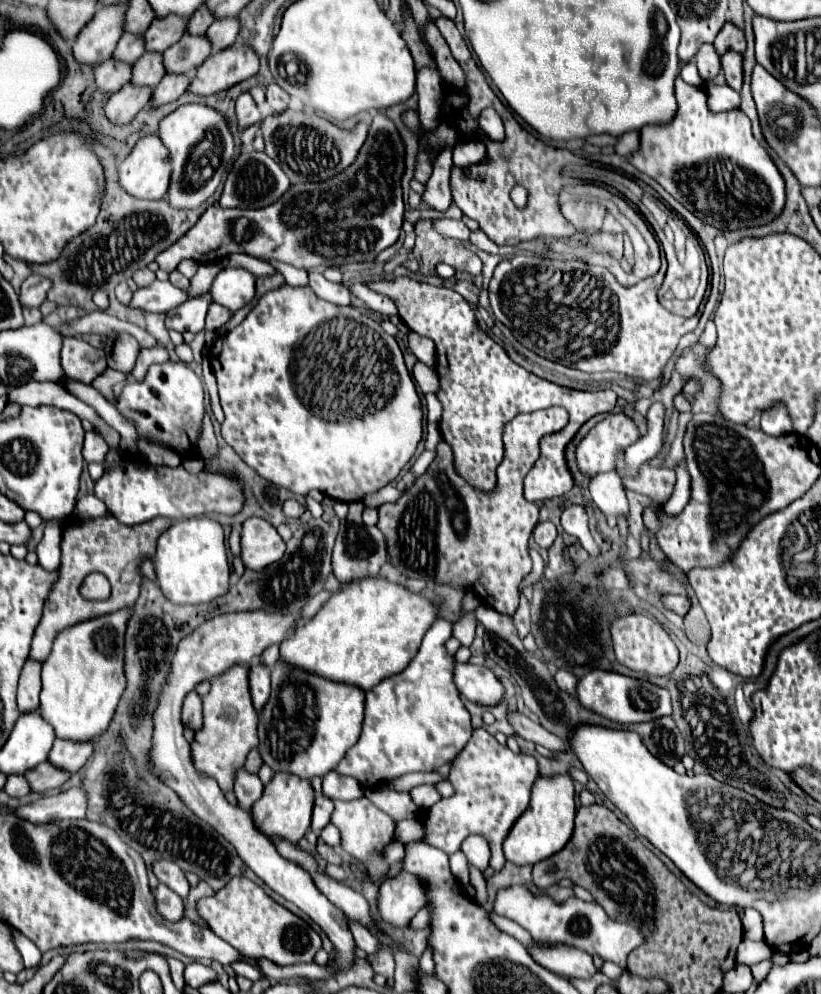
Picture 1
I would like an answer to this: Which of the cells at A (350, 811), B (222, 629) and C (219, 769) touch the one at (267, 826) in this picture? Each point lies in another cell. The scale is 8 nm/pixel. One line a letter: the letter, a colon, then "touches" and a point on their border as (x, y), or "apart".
A: apart
B: touches (257, 829)
C: apart

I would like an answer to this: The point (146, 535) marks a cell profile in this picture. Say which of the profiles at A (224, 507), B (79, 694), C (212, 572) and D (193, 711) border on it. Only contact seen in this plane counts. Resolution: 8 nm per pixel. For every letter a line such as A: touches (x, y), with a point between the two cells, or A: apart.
A: touches (139, 523)
B: touches (79, 623)
C: touches (158, 538)
D: apart

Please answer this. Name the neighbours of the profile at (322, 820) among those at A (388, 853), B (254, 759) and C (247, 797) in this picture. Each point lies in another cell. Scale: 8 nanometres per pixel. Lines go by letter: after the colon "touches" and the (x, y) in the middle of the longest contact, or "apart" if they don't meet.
A: apart
B: apart
C: apart

